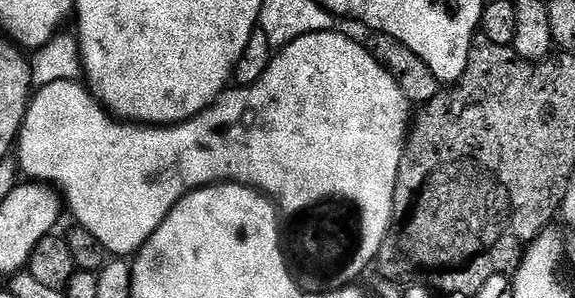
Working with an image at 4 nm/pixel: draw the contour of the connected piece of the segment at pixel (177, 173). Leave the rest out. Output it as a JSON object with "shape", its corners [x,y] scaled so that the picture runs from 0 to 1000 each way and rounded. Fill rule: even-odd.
{"shape":[[[590,104],[572,111],[544,111],[515,131],[508,148],[496,154],[489,171],[478,174],[477,208],[459,238],[459,252],[443,285],[426,292],[400,292],[386,322],[372,342],[365,362],[351,379],[343,379],[334,399],[315,406],[311,419],[237,419],[231,413],[207,413],[200,396],[179,366],[148,282],[129,265],[99,272],[71,289],[54,322],[47,359],[45,393],[38,406],[38,433],[31,446],[28,477],[28,550],[40,597],[78,614],[111,654],[118,715],[130,728],[134,752],[144,768],[160,775],[174,815],[181,815],[186,852],[191,856],[233,856],[252,822],[254,805],[275,772],[278,748],[303,691],[341,634],[351,634],[357,621],[377,621],[381,614],[419,614],[433,621],[463,651],[482,691],[517,688],[530,671],[546,671],[546,661],[560,661],[560,648],[602,648],[614,674],[630,688],[630,728],[637,728],[637,809],[630,822],[630,862],[616,876],[616,903],[609,903],[609,933],[623,936],[631,926],[635,903],[652,886],[657,846],[668,815],[670,782],[677,768],[682,708],[685,705],[685,631],[689,628],[689,587],[696,574],[696,534],[706,497],[706,453],[717,416],[717,346],[696,305],[689,265],[666,218],[645,185],[642,164],[628,134],[614,138],[600,124]]]}

